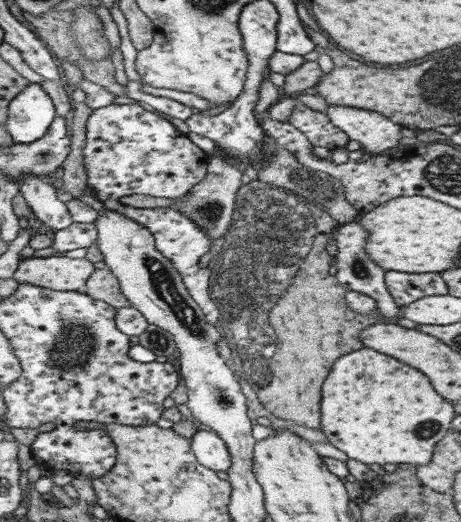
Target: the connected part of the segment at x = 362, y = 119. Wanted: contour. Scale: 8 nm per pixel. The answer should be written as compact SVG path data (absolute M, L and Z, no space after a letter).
M330 106L326 113L336 127L343 129L348 134L351 141L362 143L365 158L399 149L400 141L404 139L404 133L402 133L404 126L399 122L392 121L382 113L366 109L348 108L347 106Z

